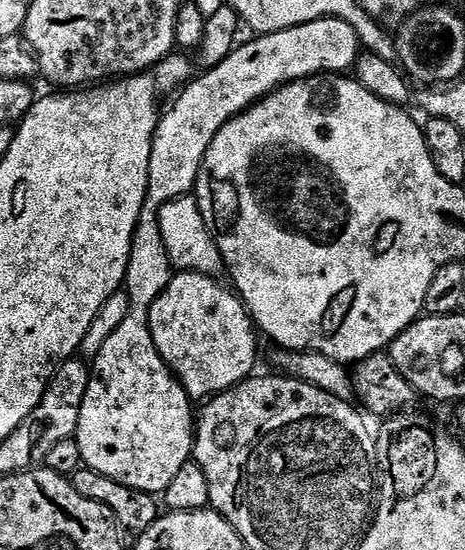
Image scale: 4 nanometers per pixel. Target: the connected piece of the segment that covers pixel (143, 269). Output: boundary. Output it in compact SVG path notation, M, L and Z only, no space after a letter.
M335 16L320 18L316 22L304 22L288 30L258 34L250 39L254 40L248 41L247 44L239 43L234 51L228 54L228 58L224 58L224 62L220 62L214 68L205 69L201 73L203 76L195 75L177 93L178 101L167 112L165 109L159 115L152 138L152 158L148 162L146 201L140 210L138 225L132 238L132 250L124 281L124 291L130 297L130 309L124 322L120 322L120 326L116 326L116 330L108 334L104 346L100 346L100 354L92 358L88 394L84 394L84 406L80 406L76 439L80 446L83 465L141 492L162 494L168 486L172 486L172 478L176 478L176 474L180 474L180 470L184 470L184 466L191 463L196 431L196 412L195 409L190 409L190 396L182 389L178 377L171 372L164 358L156 350L156 342L150 329L150 307L168 286L170 279L176 275L174 263L164 246L164 234L160 234L159 210L168 202L191 195L197 189L198 175L212 146L212 138L216 138L216 134L220 134L222 127L232 118L236 118L271 92L284 87L285 84L291 84L294 80L345 73L353 69L360 55L356 30L352 30L348 22Z

